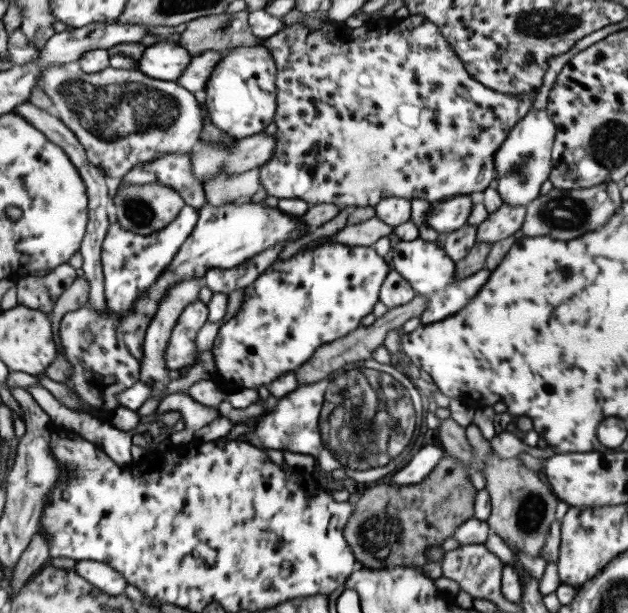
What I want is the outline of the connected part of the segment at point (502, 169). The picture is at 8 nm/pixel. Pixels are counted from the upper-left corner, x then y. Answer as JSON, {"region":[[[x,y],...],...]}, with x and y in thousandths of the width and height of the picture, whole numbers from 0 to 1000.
{"region":[[[868,178],[844,179],[822,199],[785,254],[790,313],[803,333],[836,336],[858,316],[857,310],[876,281],[877,241],[884,215]]]}

